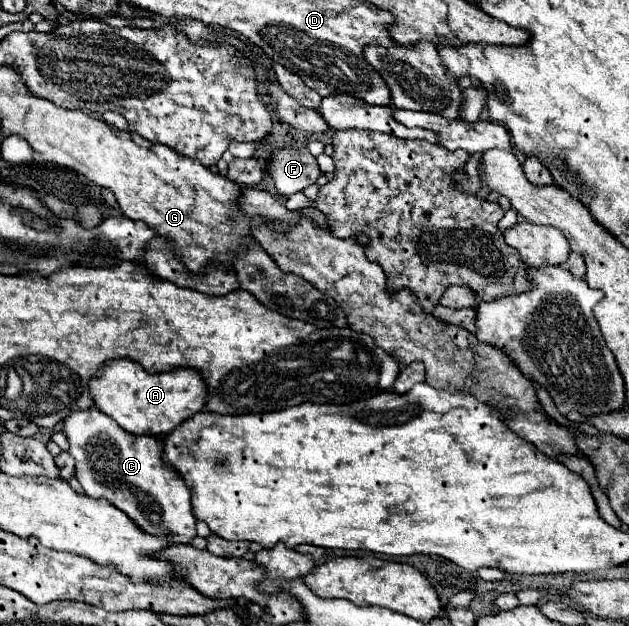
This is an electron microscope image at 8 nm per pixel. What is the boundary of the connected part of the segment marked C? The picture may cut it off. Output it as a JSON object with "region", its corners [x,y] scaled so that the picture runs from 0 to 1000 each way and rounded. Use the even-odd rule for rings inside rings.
{"region":[[[145,652],[135,658],[132,655],[116,658],[100,674],[100,684],[110,703],[110,725],[119,732],[119,760],[129,770],[138,792],[173,799],[183,812],[199,818],[234,853],[243,853],[253,859],[272,856],[275,869],[304,869],[304,863],[313,856],[310,850],[313,831],[304,818],[304,786],[294,776],[291,764],[285,764],[285,757],[275,754],[275,748],[259,738],[256,732],[259,706],[246,703],[243,696],[211,696],[199,690],[180,668],[157,658],[154,652]]]}

